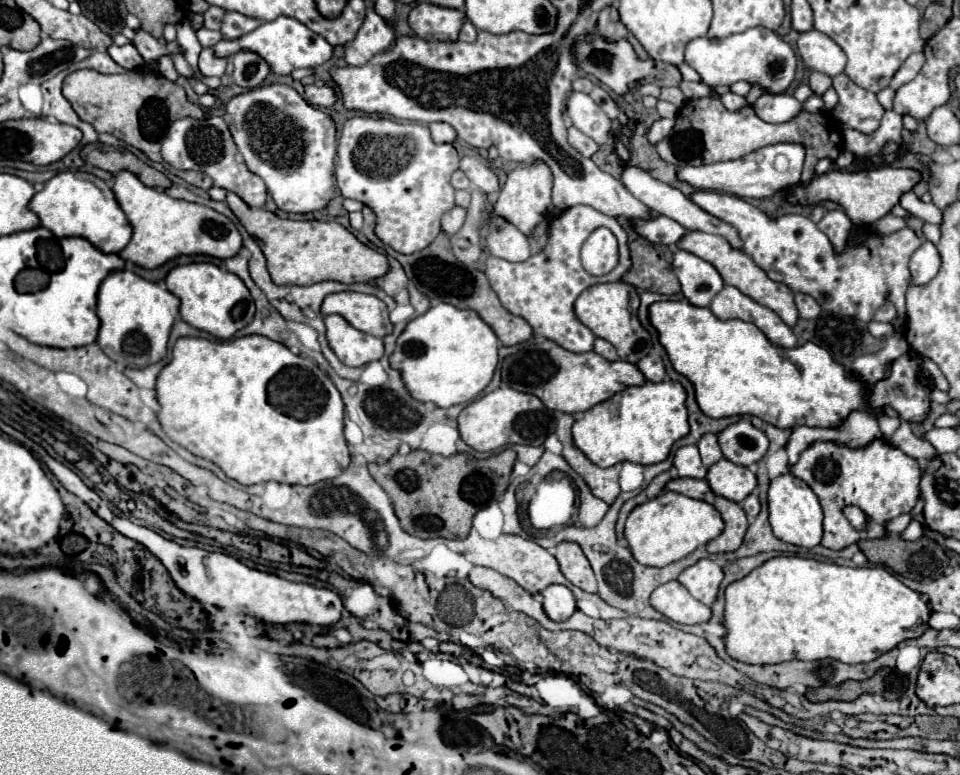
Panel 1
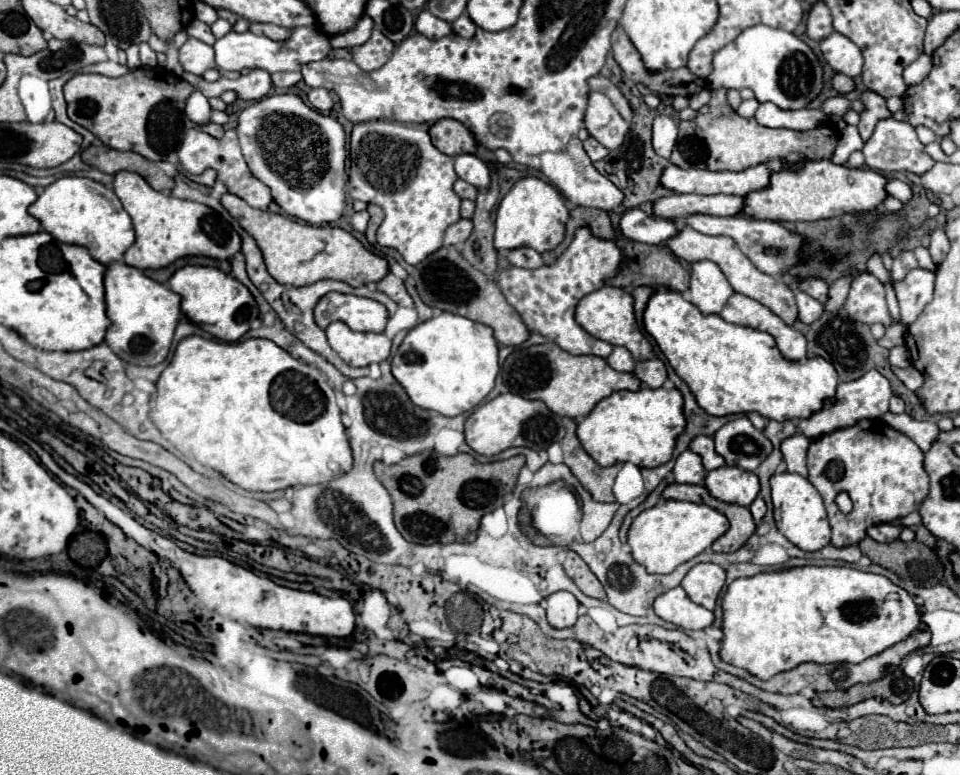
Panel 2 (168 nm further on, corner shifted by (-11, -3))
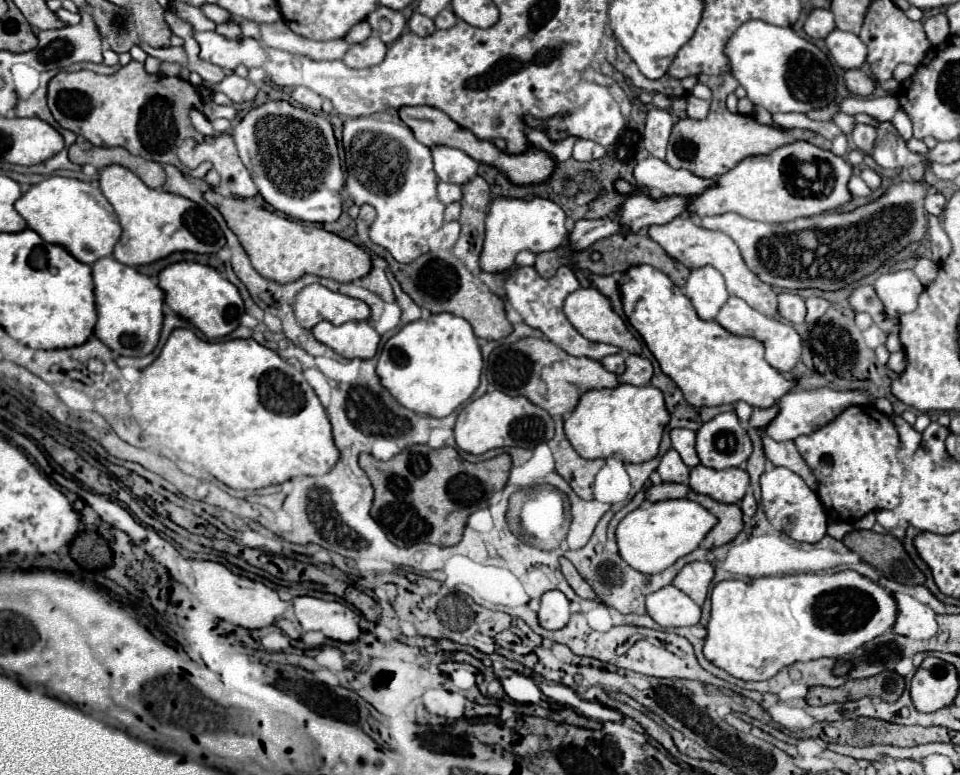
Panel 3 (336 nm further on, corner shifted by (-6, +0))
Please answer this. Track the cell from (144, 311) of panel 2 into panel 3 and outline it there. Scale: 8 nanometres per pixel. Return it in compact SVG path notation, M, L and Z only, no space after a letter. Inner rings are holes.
M102 257L92 265L92 279L98 313L94 335L118 355L148 355L158 343L164 319L164 291L158 287L157 278L142 275L134 267L118 263L114 257Z

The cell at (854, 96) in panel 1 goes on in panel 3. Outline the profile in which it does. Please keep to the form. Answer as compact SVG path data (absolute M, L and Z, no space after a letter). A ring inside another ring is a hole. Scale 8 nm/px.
M856 125L850 137L852 137L854 145L856 145L862 153L872 155L872 151L874 151L874 141L876 141L876 129L874 129L874 127L870 127L870 125Z

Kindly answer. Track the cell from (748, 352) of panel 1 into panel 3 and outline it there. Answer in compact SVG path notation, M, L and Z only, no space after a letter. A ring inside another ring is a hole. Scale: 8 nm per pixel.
M636 265L624 273L628 279L618 279L618 289L622 297L622 309L629 324L640 333L646 347L652 351L656 361L660 363L662 373L666 373L680 387L686 401L694 407L714 407L724 403L744 401L752 407L772 407L784 393L788 393L796 381L786 379L780 371L770 367L764 359L764 345L750 337L738 337L728 333L716 321L704 321L696 315L692 301L672 283L672 279L650 267Z

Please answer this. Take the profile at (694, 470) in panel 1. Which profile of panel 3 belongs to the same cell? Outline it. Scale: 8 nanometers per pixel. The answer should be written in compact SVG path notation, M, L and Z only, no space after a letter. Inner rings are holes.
M670 449L662 457L656 471L664 483L688 483L688 477L690 477L690 469L682 463L680 455L674 449Z

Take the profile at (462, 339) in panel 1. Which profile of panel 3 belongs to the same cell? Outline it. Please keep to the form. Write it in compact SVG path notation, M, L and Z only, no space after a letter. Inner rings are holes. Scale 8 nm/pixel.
M438 313L430 315L428 319L418 319L404 325L396 335L392 335L384 343L376 363L376 375L380 377L382 387L388 389L402 407L418 415L430 417L446 417L452 411L456 411L462 403L466 403L480 385L480 373L482 373L482 353L478 347L478 339L470 323L452 313Z

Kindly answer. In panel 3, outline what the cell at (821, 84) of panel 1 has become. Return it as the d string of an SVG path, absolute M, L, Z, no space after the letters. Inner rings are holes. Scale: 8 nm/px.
M852 69L852 71L846 71L844 73L844 83L846 87L856 93L856 95L862 95L862 97L868 97L874 93L876 89L876 81L872 77L868 77L864 71L860 69Z

